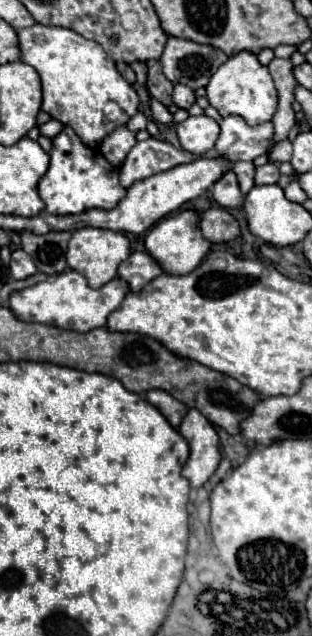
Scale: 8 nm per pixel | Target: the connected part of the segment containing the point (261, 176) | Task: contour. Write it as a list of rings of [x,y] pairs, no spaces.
[[[268,162],[260,168],[256,168],[256,184],[276,184],[280,178],[280,170],[276,162]]]

